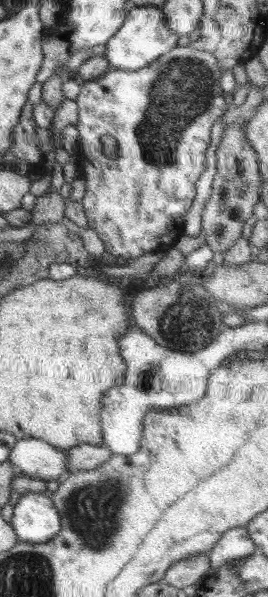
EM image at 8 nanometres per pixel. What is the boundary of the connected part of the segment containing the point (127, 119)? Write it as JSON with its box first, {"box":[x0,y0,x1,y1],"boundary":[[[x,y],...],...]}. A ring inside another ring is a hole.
{"box":[75,46,230,263],"boundary":[[[177,46],[155,59],[152,63],[149,63],[146,67],[134,71],[110,69],[102,77],[81,85],[80,93],[75,99],[79,109],[78,121],[75,125],[76,129],[78,129],[80,145],[80,155],[77,163],[79,165],[79,174],[86,180],[86,189],[81,202],[89,227],[98,233],[98,237],[104,244],[106,249],[105,260],[125,263],[153,252],[166,253],[182,237],[184,233],[184,214],[190,209],[194,195],[196,195],[196,181],[206,169],[205,155],[206,149],[210,145],[210,130],[212,125],[214,125],[214,121],[224,115],[230,106],[229,98],[224,96],[220,87],[220,77],[221,71],[218,67],[217,59],[211,53],[192,49],[189,46]],[[102,137],[112,137],[116,145],[114,147],[106,147]]]}

